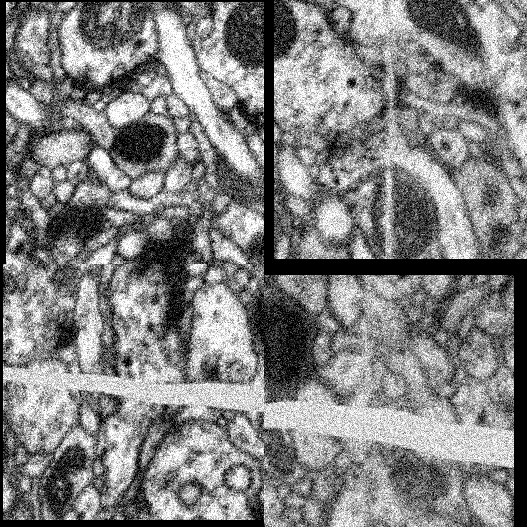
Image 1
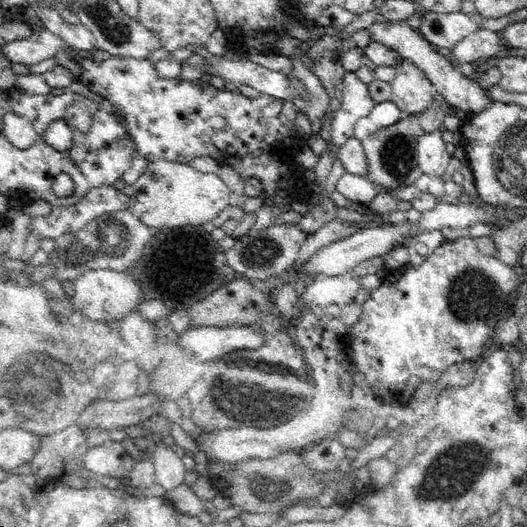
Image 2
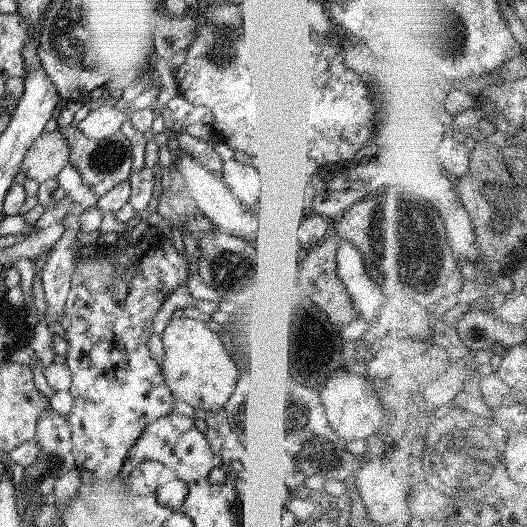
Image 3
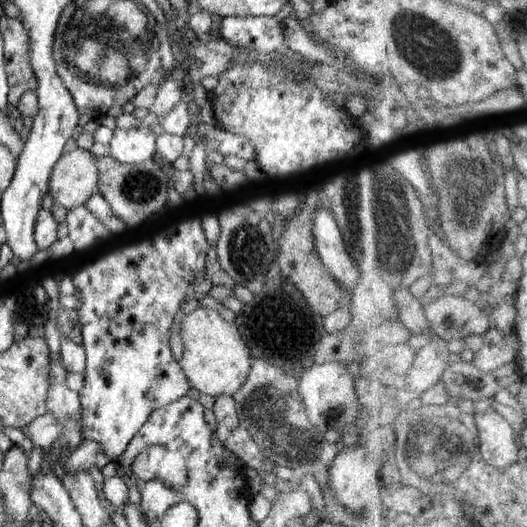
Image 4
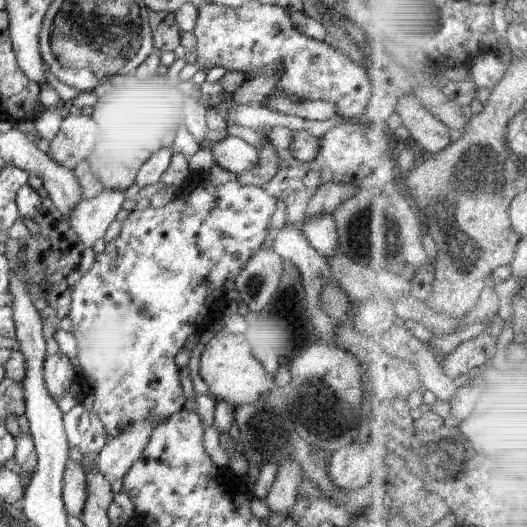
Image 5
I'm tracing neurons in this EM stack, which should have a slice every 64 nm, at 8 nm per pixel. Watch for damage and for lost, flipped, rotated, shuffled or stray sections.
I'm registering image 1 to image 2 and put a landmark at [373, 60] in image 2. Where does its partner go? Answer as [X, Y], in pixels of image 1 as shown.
[48, 188]

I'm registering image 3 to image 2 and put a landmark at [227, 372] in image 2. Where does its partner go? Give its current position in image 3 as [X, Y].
[392, 274]

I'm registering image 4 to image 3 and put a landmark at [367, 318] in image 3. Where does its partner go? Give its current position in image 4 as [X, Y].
[348, 308]

